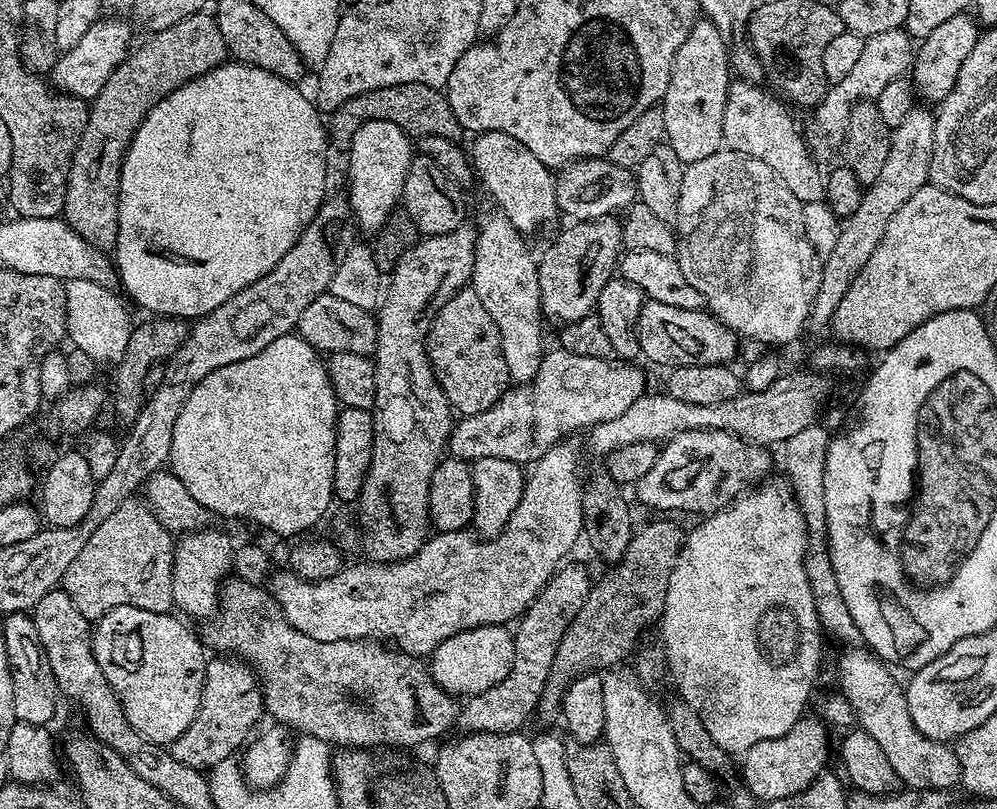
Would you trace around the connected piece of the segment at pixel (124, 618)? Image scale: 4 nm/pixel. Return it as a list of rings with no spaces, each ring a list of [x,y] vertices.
[[[118,606],[95,621],[92,649],[130,726],[150,742],[171,746],[194,722],[204,689],[205,645],[179,615]]]

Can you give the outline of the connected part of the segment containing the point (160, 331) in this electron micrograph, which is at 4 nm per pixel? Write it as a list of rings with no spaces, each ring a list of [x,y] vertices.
[[[151,317],[148,321],[137,323],[131,332],[126,344],[125,353],[114,366],[114,392],[110,394],[110,408],[113,408],[115,416],[131,426],[136,421],[141,407],[144,405],[146,393],[144,390],[146,374],[152,368],[165,363],[180,348],[182,342],[188,337],[189,323],[181,317]]]

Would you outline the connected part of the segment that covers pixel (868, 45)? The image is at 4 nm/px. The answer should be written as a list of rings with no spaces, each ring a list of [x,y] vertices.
[[[903,27],[882,30],[882,34],[867,37],[862,46],[862,55],[850,69],[846,78],[835,81],[825,91],[819,104],[815,105],[816,132],[828,140],[843,141],[848,131],[848,112],[857,102],[872,102],[889,83],[901,79],[911,69],[914,59],[914,41]]]

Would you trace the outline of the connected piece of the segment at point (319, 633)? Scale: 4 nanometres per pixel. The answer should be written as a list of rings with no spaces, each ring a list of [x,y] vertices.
[[[572,442],[555,444],[550,450],[546,450],[546,454],[542,454],[540,460],[535,461],[531,465],[524,482],[524,493],[518,502],[518,510],[514,510],[514,514],[510,514],[510,522],[506,522],[504,529],[496,536],[481,538],[479,535],[473,534],[468,530],[462,532],[436,532],[435,534],[429,535],[428,540],[410,558],[400,560],[396,564],[363,562],[364,564],[356,564],[353,568],[344,566],[341,567],[339,572],[332,575],[330,579],[310,581],[302,579],[291,570],[285,570],[285,572],[278,574],[276,572],[275,576],[271,579],[270,590],[276,600],[283,606],[283,613],[286,614],[287,621],[296,630],[302,631],[302,634],[307,634],[310,638],[317,639],[320,642],[361,640],[375,636],[379,636],[384,640],[387,640],[386,638],[394,638],[394,641],[392,641],[393,645],[399,651],[407,652],[409,655],[417,658],[424,658],[431,655],[435,648],[446,640],[446,638],[460,633],[460,631],[480,627],[480,625],[503,625],[509,623],[508,620],[512,618],[513,620],[517,619],[520,615],[523,615],[524,609],[537,598],[541,589],[547,584],[548,579],[556,573],[558,565],[565,559],[563,556],[575,546],[576,539],[578,541],[581,539],[584,531],[582,498],[584,497],[585,481],[583,479],[576,480],[576,448],[574,445],[568,443]]]

